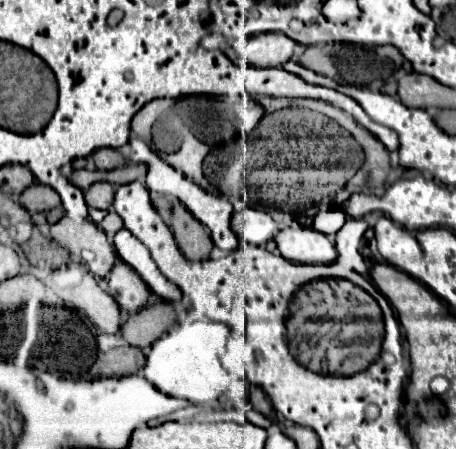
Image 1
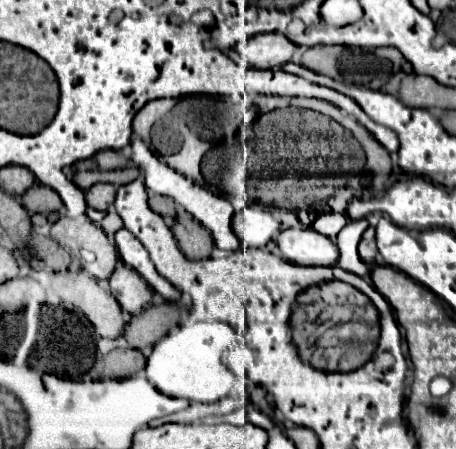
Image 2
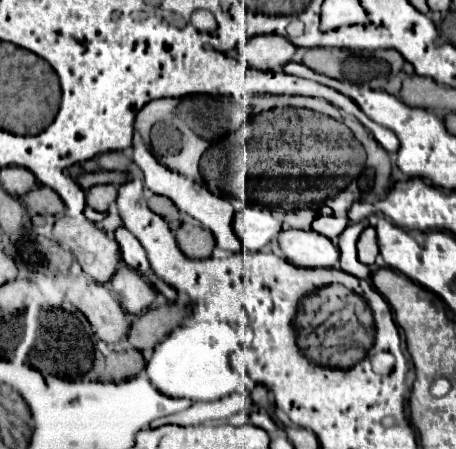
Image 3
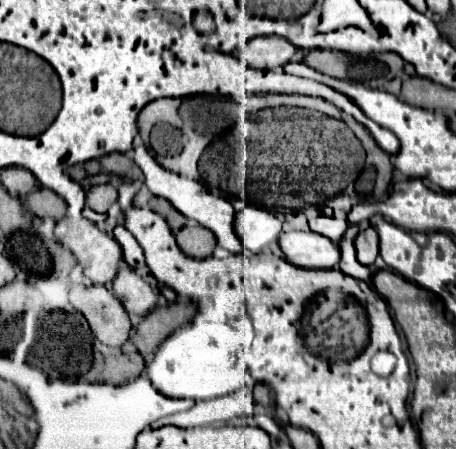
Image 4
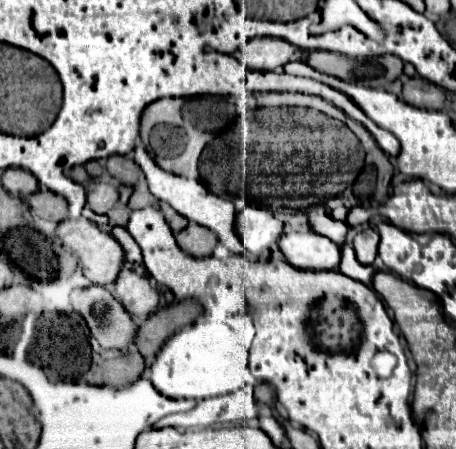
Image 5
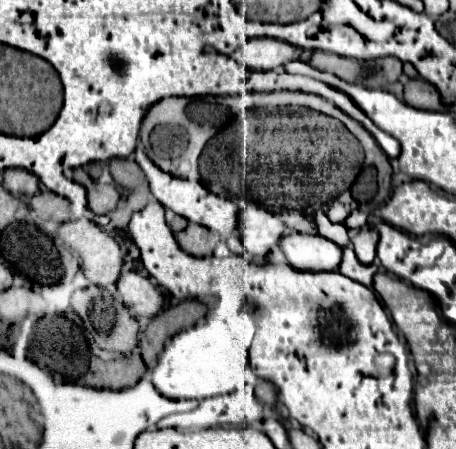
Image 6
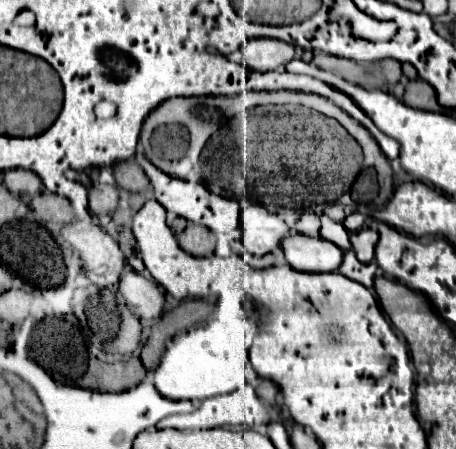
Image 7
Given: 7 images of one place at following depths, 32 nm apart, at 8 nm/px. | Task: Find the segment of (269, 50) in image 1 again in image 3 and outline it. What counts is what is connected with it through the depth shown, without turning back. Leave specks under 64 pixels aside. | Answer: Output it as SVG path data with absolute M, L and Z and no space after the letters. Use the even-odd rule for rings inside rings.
M264 34L254 36L244 42L244 46L238 48L240 58L250 66L258 70L276 70L282 68L292 60L296 52L296 46L288 42L280 34Z

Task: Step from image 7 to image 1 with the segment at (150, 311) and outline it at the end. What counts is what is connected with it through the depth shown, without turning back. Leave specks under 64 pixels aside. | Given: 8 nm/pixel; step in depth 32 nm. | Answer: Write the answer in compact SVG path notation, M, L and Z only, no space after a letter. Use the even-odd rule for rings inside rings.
M120 258L112 266L112 272L108 274L108 292L120 304L120 310L126 314L138 312L150 296L148 284L144 284L136 270L132 270Z

